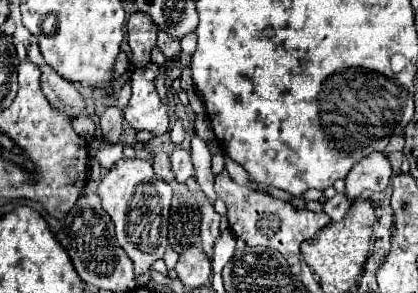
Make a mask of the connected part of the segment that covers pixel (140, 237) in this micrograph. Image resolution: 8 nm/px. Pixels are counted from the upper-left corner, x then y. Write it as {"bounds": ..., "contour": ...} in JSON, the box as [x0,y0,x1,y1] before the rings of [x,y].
{"bounds":[98,159,172,275],"contour":[[[120,159],[104,175],[98,185],[102,209],[112,217],[116,225],[116,239],[134,263],[136,275],[148,271],[152,261],[160,259],[168,247],[168,217],[172,187],[156,177],[150,159]]]}

